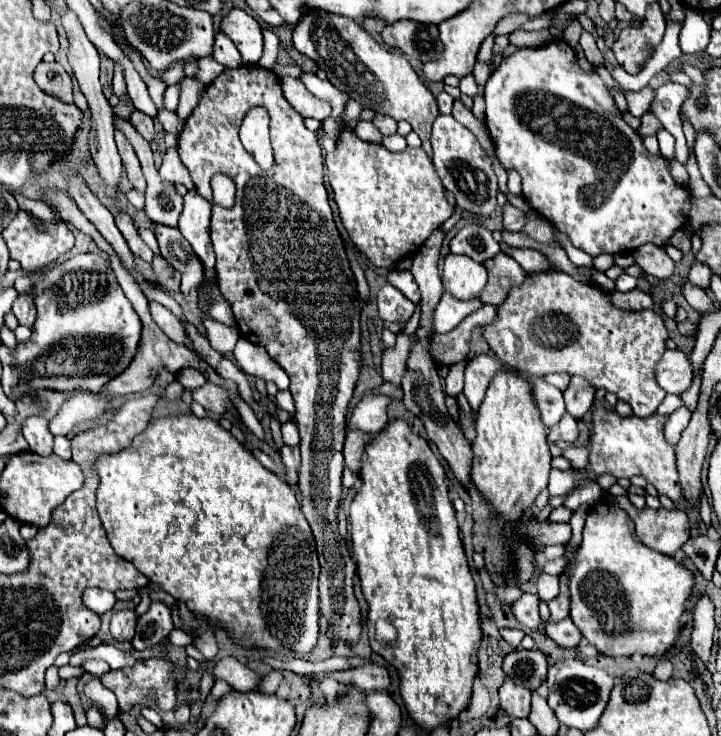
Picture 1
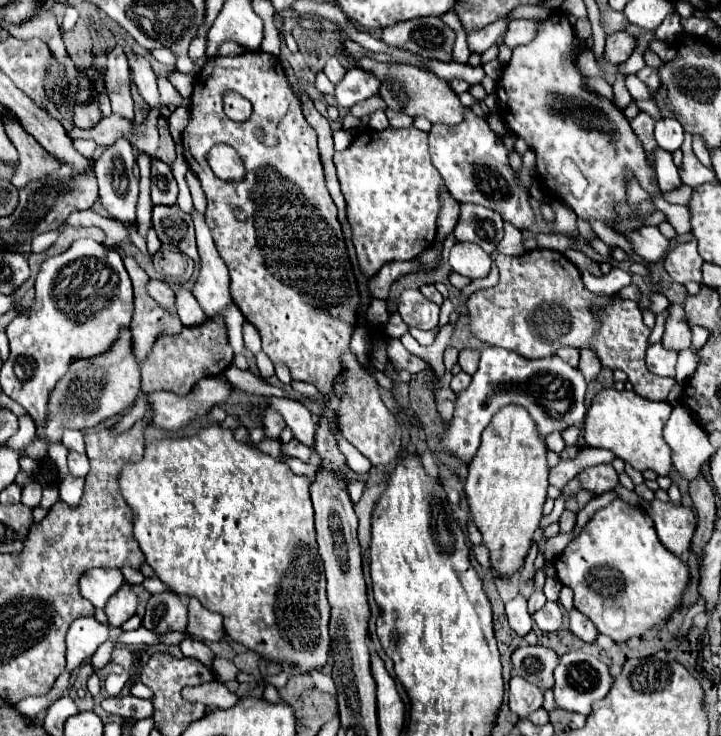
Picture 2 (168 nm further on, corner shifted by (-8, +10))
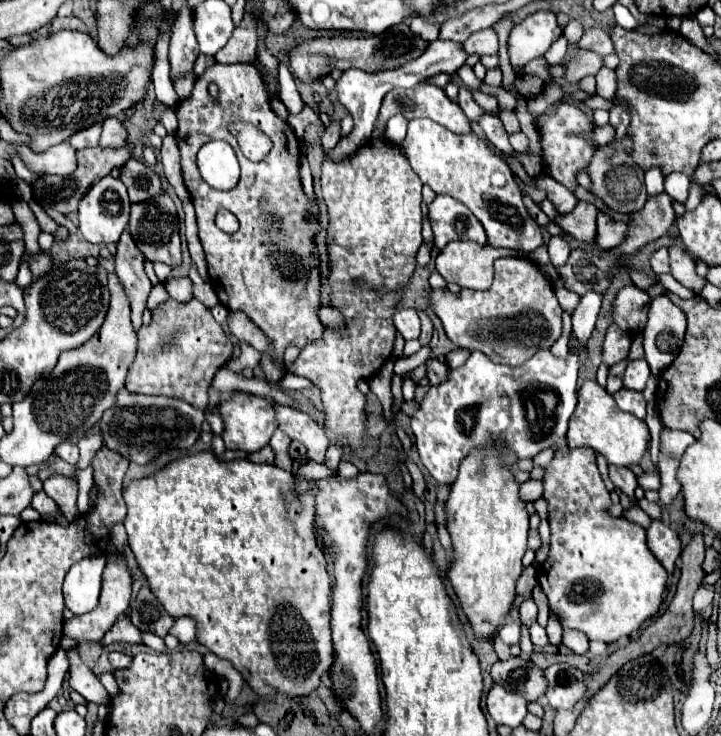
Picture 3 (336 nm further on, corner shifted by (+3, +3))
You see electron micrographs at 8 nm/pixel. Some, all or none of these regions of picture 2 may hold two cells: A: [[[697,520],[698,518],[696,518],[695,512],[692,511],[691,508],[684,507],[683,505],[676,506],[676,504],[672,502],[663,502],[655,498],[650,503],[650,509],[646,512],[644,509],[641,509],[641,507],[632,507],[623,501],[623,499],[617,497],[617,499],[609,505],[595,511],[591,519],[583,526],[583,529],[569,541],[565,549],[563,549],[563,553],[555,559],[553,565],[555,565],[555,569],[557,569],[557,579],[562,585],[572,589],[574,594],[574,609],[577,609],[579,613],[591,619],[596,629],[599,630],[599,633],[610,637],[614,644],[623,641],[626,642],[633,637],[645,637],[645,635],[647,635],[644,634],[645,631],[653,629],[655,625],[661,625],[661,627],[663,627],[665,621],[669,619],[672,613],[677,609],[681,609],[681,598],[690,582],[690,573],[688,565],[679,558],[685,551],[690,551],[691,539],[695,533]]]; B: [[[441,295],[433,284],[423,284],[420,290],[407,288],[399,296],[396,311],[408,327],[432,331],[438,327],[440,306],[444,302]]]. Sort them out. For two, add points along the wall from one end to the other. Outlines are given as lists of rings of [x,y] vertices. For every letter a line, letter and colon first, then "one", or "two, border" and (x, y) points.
A: two, border (648, 512), (658, 540), (679, 557)
B: two, border (420, 289), (423, 295), (439, 306)

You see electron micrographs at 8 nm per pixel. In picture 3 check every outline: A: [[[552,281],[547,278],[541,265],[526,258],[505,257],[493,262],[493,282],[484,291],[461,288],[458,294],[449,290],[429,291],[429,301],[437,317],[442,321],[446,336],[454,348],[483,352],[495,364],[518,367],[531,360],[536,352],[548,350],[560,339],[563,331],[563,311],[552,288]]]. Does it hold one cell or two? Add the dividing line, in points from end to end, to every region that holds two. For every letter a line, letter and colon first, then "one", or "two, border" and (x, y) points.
A: one

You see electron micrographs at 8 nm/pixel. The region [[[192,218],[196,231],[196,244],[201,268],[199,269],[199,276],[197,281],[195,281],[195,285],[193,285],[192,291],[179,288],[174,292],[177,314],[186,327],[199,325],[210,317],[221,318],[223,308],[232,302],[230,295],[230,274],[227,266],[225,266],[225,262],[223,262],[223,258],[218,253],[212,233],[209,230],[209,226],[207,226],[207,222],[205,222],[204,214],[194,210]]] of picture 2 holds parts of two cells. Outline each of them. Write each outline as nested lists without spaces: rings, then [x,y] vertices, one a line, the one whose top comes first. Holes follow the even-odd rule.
[[[192,212],[196,231],[196,244],[200,259],[199,276],[193,285],[193,296],[208,318],[221,318],[223,308],[232,302],[230,274],[218,253],[204,214]]]
[[[179,288],[174,292],[174,296],[177,314],[181,322],[184,323],[184,326],[191,327],[199,325],[208,319],[199,303],[197,303],[192,291]]]

